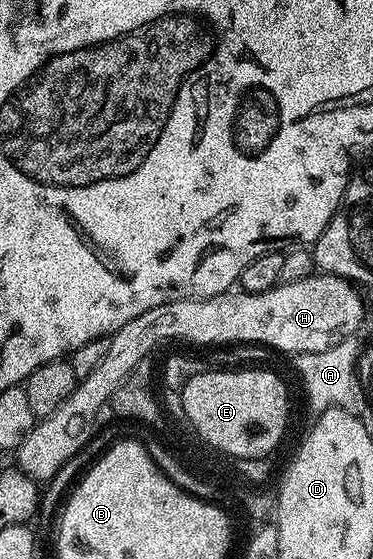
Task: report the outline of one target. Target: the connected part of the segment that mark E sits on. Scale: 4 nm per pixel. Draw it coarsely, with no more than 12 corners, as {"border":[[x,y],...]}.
{"border":[[200,370],[181,394],[190,429],[270,456],[287,431],[271,371]]}

